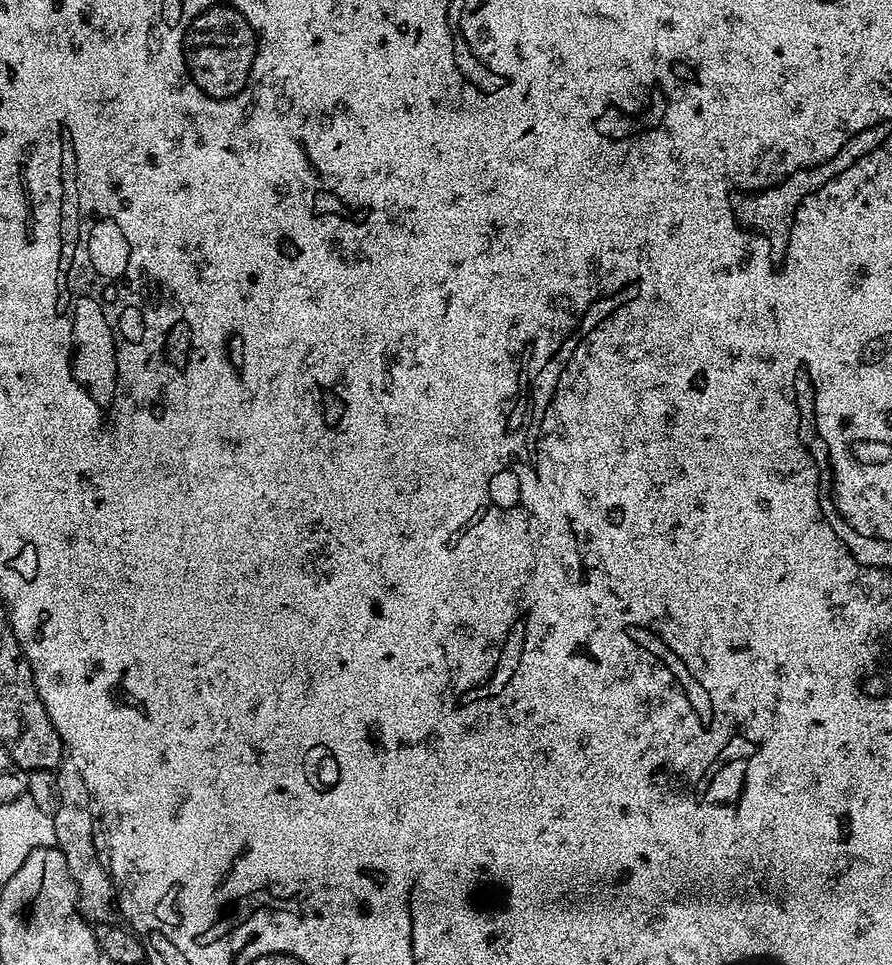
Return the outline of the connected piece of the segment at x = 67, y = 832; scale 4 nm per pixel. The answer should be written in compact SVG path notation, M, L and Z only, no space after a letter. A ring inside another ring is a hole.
M65 759L55 773L58 778L58 810L52 813L54 838L62 858L66 858L66 866L70 866L70 878L74 878L76 883L80 912L93 925L113 923L118 916L116 890L112 887L105 861L97 858L94 850L94 830L98 827L98 820L94 815L92 795L72 760Z

